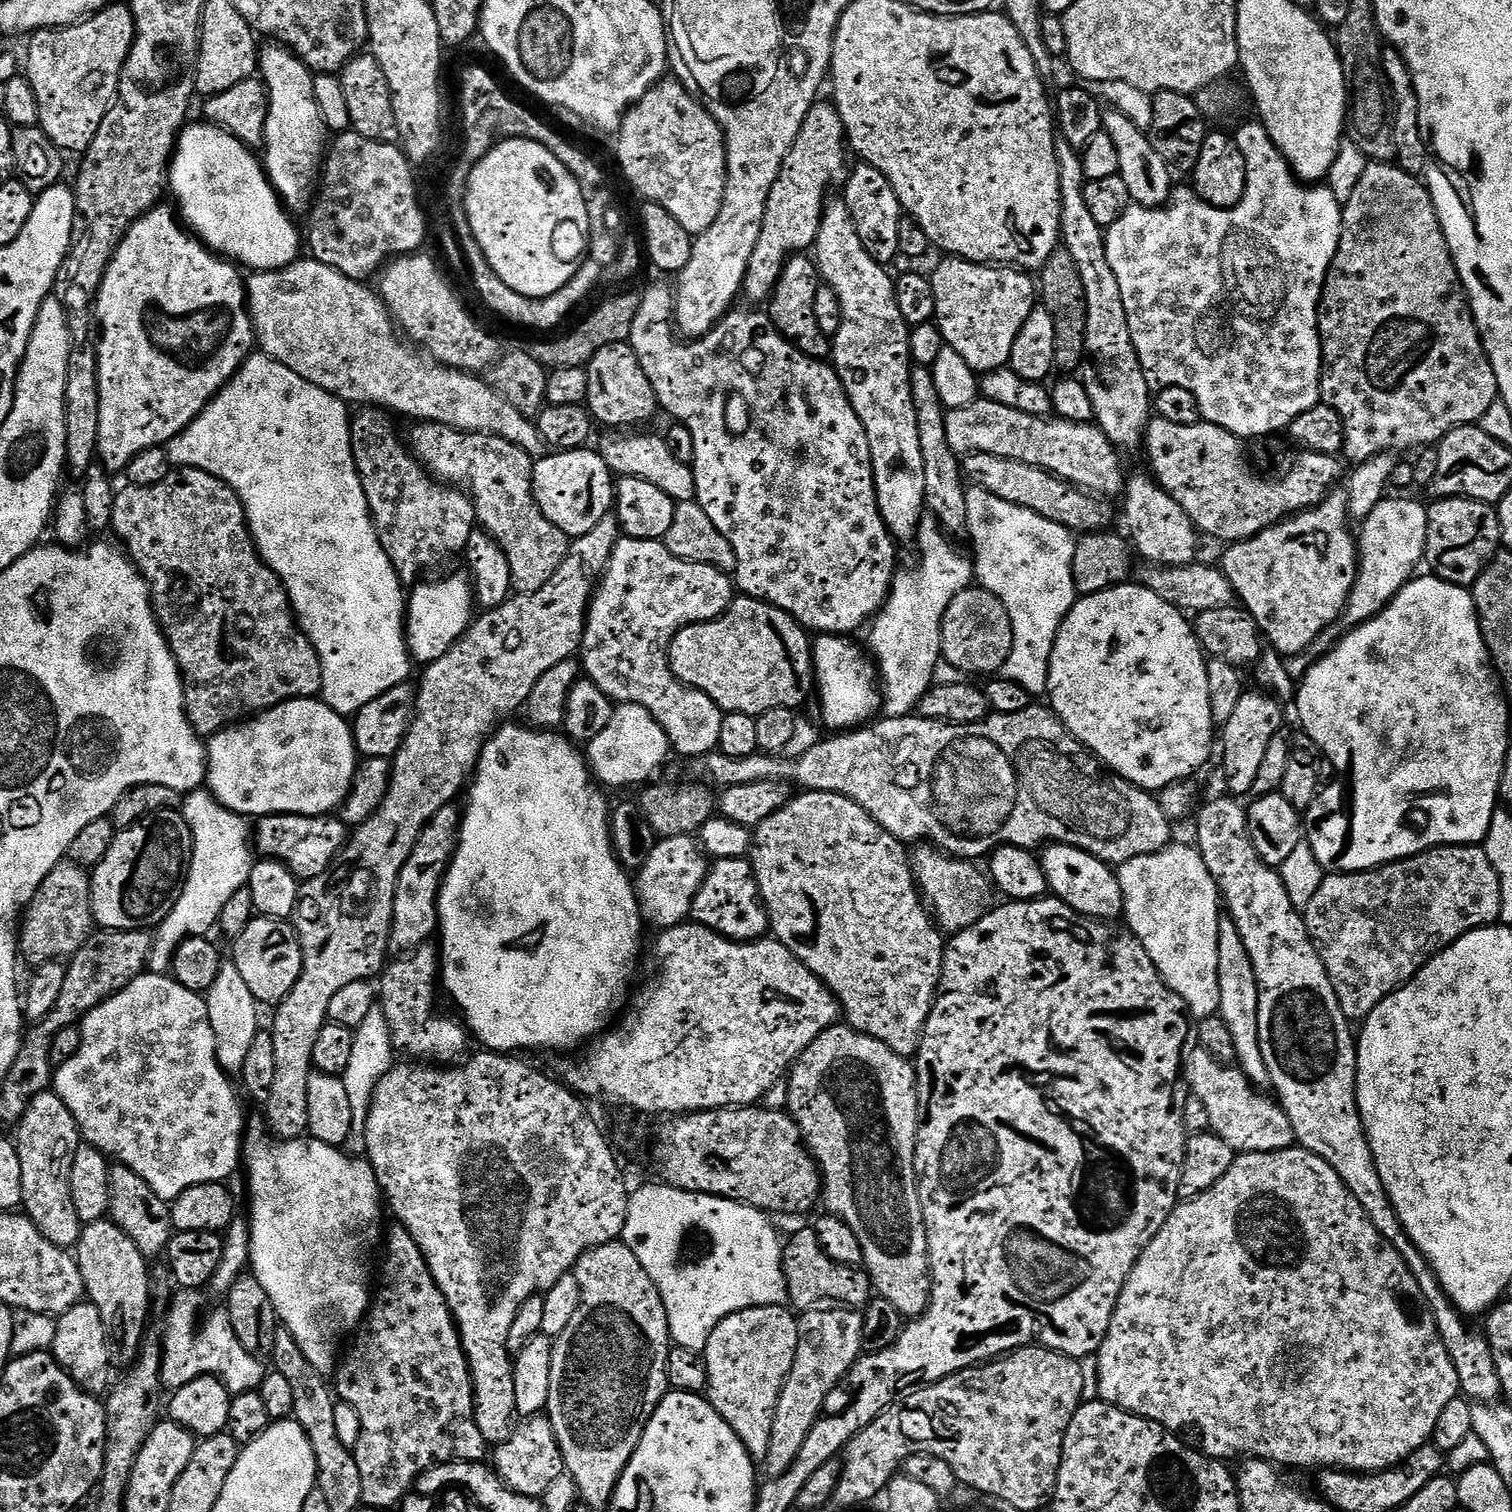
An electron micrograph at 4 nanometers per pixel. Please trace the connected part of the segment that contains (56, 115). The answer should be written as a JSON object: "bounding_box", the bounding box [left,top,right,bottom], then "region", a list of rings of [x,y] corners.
{"bounding_box":[26,2,136,154],"region":[[[114,2],[69,28],[31,33],[26,75],[38,98],[39,128],[65,154],[87,152],[102,118],[116,101],[122,68],[136,37],[136,23],[127,3]]]}

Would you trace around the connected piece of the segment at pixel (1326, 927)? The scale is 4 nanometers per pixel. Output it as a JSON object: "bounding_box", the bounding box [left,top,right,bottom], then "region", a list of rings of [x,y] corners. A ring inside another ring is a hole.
{"bounding_box":[1303,844,1500,1022],"region":[[[1444,844],[1405,860],[1395,860],[1365,872],[1338,872],[1324,880],[1303,909],[1310,942],[1326,966],[1334,994],[1349,1022],[1362,1022],[1378,1002],[1398,991],[1458,938],[1500,920],[1500,879],[1483,847],[1474,844]]]}

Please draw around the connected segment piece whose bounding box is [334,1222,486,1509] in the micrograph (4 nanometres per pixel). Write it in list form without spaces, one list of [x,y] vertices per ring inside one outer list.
[[[399,1222],[393,1223],[393,1228],[386,1232],[386,1243],[383,1245],[384,1269],[378,1272],[378,1287],[375,1289],[367,1316],[364,1317],[358,1331],[355,1333],[356,1345],[347,1349],[346,1355],[341,1359],[334,1373],[334,1392],[343,1403],[354,1406],[358,1410],[358,1422],[362,1422],[362,1434],[358,1438],[354,1455],[358,1462],[358,1474],[362,1474],[362,1498],[363,1507],[367,1508],[392,1508],[395,1509],[405,1496],[409,1495],[416,1487],[416,1479],[429,1468],[438,1464],[450,1464],[454,1460],[483,1461],[486,1441],[482,1438],[482,1430],[476,1425],[476,1407],[472,1401],[472,1372],[468,1369],[468,1359],[464,1353],[464,1347],[460,1341],[460,1331],[456,1328],[456,1320],[452,1317],[452,1311],[448,1308],[446,1298],[442,1290],[434,1282],[434,1274],[430,1274],[430,1266],[418,1250],[418,1242],[410,1238],[410,1234]]]

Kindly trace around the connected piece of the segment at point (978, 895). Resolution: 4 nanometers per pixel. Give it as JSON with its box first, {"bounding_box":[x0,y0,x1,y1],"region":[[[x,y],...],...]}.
{"bounding_box":[911,846,994,934],"region":[[[920,846],[917,852],[911,853],[912,873],[916,875],[916,886],[920,889],[920,895],[926,901],[937,925],[945,933],[955,934],[963,932],[964,929],[974,926],[993,907],[994,885],[983,871],[976,869],[975,863],[949,856],[948,853],[940,851],[935,846]]]}

